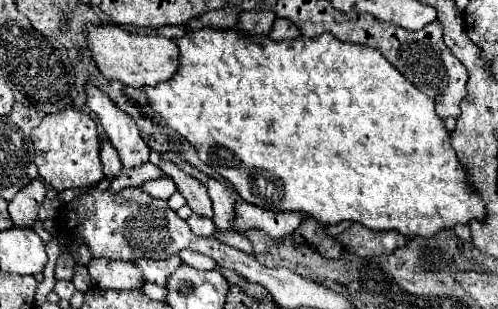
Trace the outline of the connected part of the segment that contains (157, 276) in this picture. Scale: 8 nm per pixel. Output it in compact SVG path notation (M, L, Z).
M178 256L166 258L166 260L148 260L148 258L138 258L134 260L134 264L142 270L142 276L146 282L164 286L168 276L182 264L182 260Z

